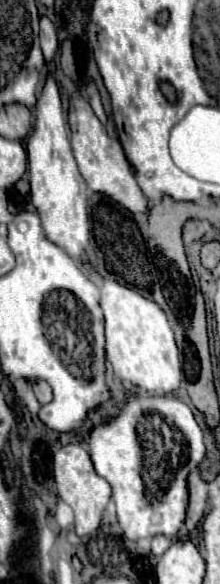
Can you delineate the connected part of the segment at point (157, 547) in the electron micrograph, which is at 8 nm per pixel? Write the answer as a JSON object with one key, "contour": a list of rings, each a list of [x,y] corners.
{"contour":[[[162,534],[160,536],[154,536],[152,538],[152,552],[154,552],[154,556],[162,556],[170,544],[172,542],[170,542],[168,536],[162,536]]]}

